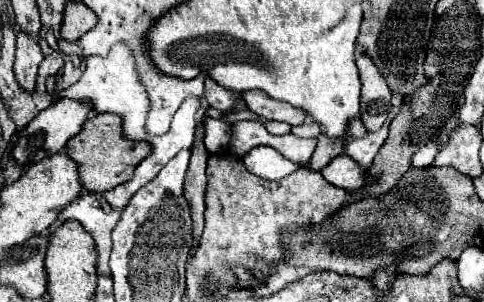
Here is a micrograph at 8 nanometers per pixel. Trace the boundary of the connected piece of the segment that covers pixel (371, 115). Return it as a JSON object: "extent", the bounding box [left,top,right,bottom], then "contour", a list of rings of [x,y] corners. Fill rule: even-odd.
{"extent":[356,54,390,132],"contour":[[[356,54],[356,66],[362,80],[360,92],[360,120],[368,132],[376,132],[390,112],[390,88],[372,60],[364,54]]]}

